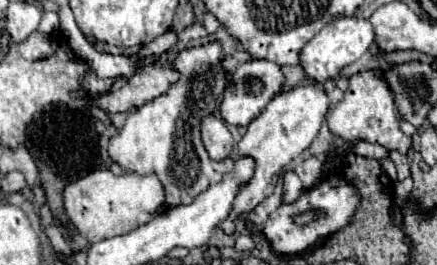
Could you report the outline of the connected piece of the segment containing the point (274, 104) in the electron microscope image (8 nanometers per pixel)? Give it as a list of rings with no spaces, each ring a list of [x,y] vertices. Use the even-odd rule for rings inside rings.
[[[307,83],[301,87],[293,87],[289,91],[281,91],[279,95],[275,95],[269,105],[265,107],[265,111],[249,123],[247,133],[243,135],[243,139],[239,141],[239,155],[251,155],[257,161],[257,169],[253,179],[249,181],[249,185],[245,185],[245,189],[241,189],[241,193],[235,197],[233,201],[233,211],[229,213],[229,217],[219,225],[225,233],[233,233],[233,221],[239,213],[251,211],[255,209],[255,205],[259,205],[265,197],[269,197],[275,189],[275,183],[279,179],[281,169],[291,163],[295,157],[299,157],[315,139],[315,135],[321,129],[321,123],[325,119],[325,115],[331,109],[331,101],[327,91],[323,89],[323,85],[319,83]]]

